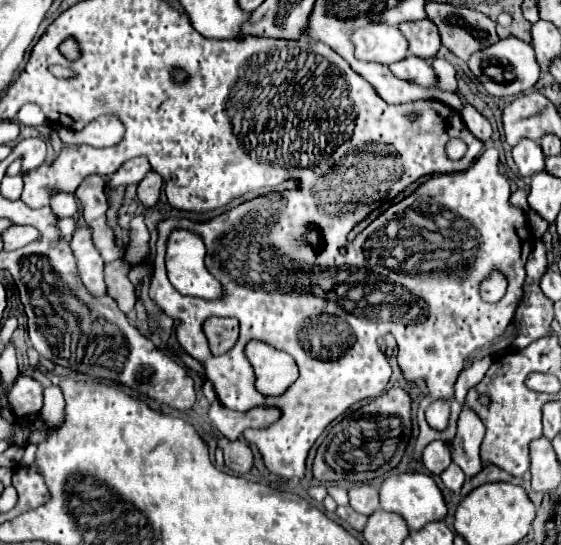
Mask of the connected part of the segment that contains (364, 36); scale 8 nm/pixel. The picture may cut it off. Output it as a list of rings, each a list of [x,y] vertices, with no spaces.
[[[372,23],[360,27],[352,35],[356,57],[364,61],[374,61],[380,65],[392,65],[408,55],[408,41],[402,37],[398,27],[386,23]]]

